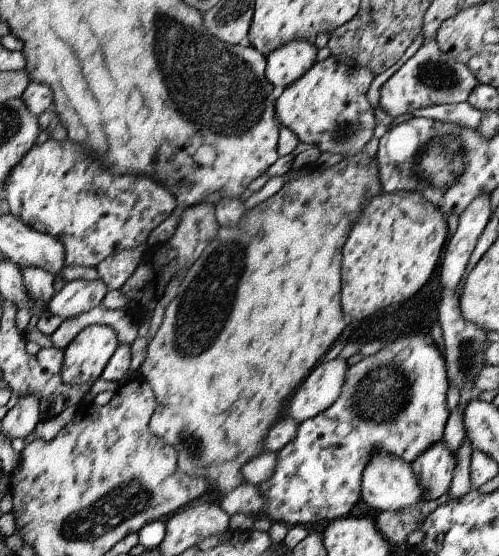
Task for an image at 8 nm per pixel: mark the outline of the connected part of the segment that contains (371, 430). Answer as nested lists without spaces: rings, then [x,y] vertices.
[[[421,333],[396,339],[388,348],[350,366],[340,398],[327,411],[299,425],[296,437],[279,451],[274,476],[259,484],[265,499],[265,516],[272,522],[284,523],[289,527],[309,527],[321,520],[345,517],[361,496],[365,464],[375,451],[385,451],[413,463],[429,447],[443,439],[450,415],[447,409],[448,369],[437,345],[433,340],[427,344],[426,336]]]

